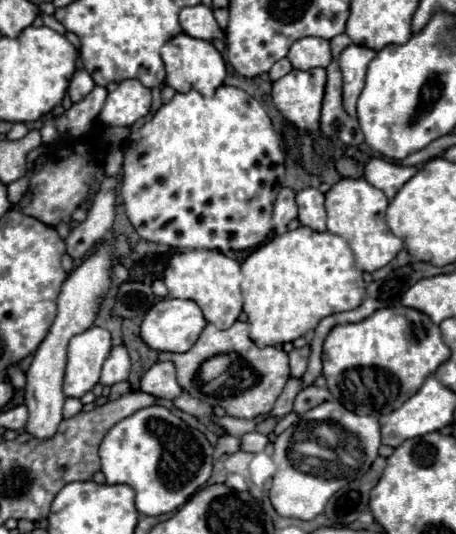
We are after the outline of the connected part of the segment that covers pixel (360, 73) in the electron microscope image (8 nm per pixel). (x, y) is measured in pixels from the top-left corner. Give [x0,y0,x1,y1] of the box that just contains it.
[339,44,375,116]

